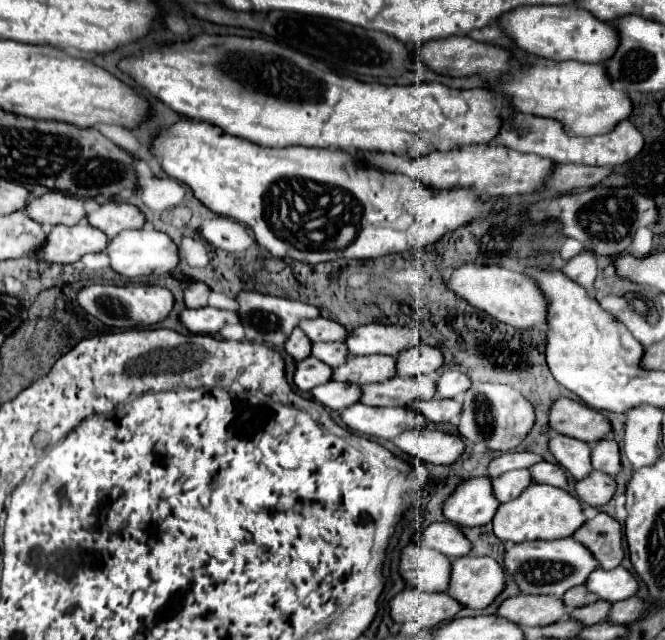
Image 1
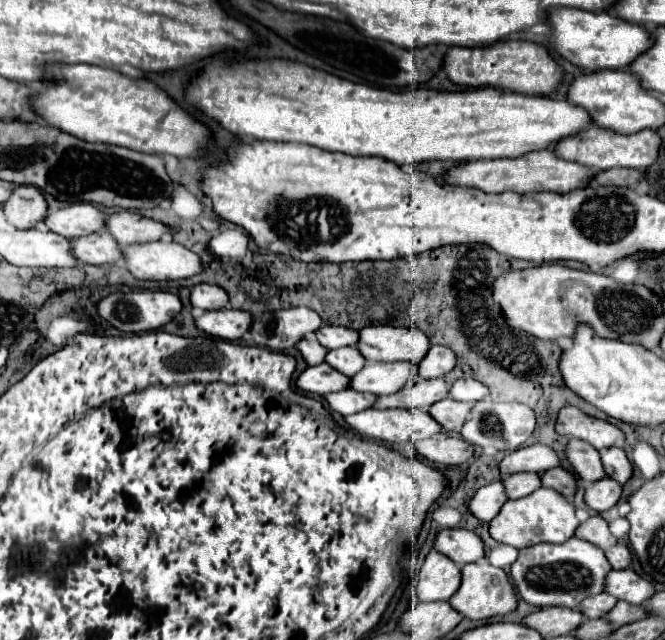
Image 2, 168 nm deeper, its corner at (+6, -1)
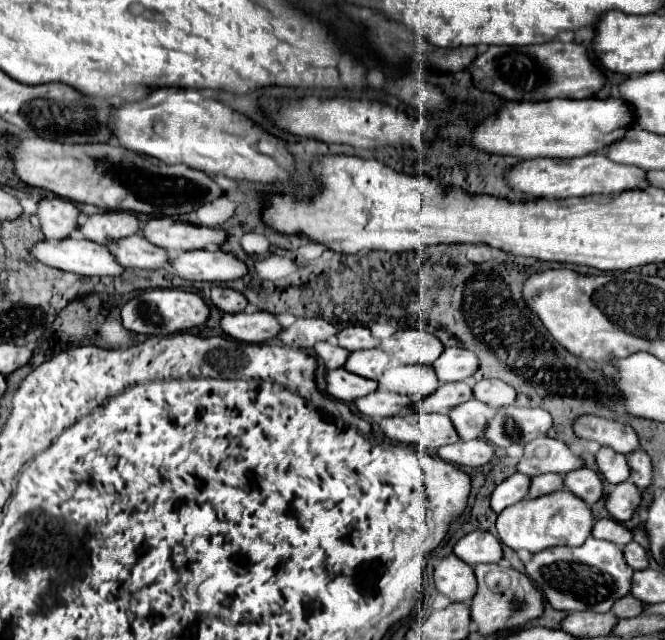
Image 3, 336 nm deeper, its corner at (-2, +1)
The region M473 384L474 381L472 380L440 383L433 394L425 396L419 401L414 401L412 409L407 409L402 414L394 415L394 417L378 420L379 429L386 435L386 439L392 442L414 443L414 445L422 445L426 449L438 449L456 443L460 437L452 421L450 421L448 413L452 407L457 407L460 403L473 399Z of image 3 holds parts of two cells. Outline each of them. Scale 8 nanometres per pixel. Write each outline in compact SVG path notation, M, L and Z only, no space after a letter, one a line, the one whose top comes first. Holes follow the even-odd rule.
M472 380L440 383L433 394L414 401L412 409L426 413L448 414L452 407L457 407L460 403L473 399L473 384Z
M407 409L377 422L386 439L400 444L414 443L426 449L438 449L460 439L448 414Z

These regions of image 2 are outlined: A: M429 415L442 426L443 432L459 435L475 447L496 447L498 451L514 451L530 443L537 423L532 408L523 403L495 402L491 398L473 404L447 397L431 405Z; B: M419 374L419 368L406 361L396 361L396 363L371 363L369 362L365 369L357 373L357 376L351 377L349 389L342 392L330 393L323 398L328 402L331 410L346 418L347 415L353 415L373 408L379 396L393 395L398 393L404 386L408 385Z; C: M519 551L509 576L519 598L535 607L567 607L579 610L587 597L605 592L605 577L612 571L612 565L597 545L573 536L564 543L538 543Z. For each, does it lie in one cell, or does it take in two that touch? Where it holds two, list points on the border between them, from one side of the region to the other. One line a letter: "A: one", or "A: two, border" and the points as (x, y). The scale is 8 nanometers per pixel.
A: two, border (473, 404), (470, 415), (458, 431), (458, 434)
B: two, border (349, 388), (372, 392), (378, 396)
C: one

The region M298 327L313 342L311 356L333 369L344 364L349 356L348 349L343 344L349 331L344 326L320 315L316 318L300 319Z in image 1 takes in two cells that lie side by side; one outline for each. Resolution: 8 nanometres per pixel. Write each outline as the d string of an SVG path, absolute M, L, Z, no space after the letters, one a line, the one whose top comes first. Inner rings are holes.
M322 315L311 319L300 319L298 327L311 342L343 342L349 331L329 318Z
M313 342L311 356L334 369L344 364L349 354L343 342Z

